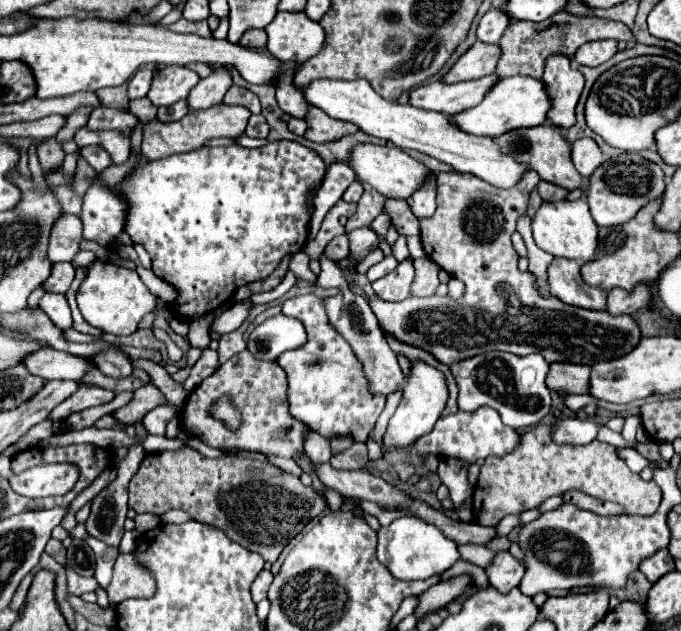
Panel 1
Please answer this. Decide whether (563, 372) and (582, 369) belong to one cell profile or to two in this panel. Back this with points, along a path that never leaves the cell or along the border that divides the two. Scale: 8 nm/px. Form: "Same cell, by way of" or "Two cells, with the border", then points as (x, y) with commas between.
Same cell, by way of (572, 370)

